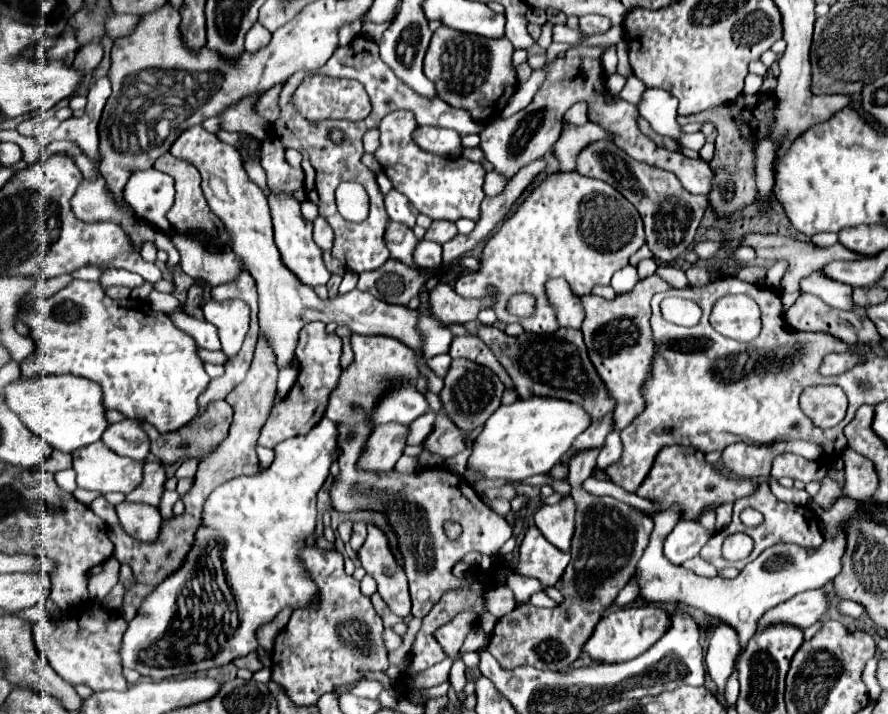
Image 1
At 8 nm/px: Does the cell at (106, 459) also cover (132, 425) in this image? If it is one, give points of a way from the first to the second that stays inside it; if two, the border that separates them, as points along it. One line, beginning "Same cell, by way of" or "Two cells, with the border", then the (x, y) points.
Two cells, with the border (101, 440), (116, 454), (143, 462)

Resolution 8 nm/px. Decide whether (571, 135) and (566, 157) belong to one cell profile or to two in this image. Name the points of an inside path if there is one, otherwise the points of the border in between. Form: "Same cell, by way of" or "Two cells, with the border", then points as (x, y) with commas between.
Same cell, by way of (564, 146)

